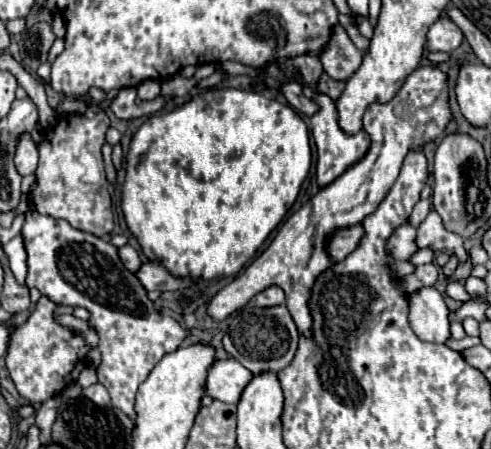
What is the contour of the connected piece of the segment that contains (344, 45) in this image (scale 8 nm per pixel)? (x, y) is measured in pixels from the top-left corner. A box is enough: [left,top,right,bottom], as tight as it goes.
[319,24,363,80]

